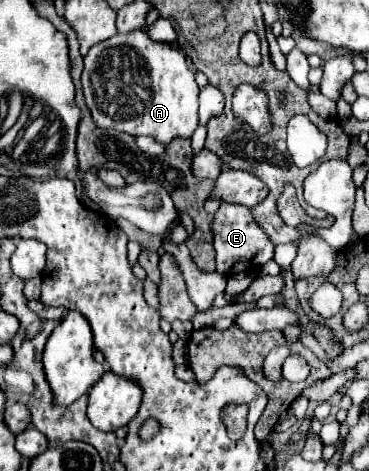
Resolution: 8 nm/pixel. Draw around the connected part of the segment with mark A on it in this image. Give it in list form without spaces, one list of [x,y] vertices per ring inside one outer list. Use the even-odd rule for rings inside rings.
[[[133,30],[133,34],[115,34],[107,42],[91,46],[89,54],[85,56],[83,92],[91,116],[101,128],[113,128],[131,136],[151,136],[163,144],[169,144],[173,138],[191,138],[193,130],[199,124],[199,86],[195,82],[193,70],[189,70],[187,56],[181,52],[179,44],[157,42],[147,34],[147,30]]]

